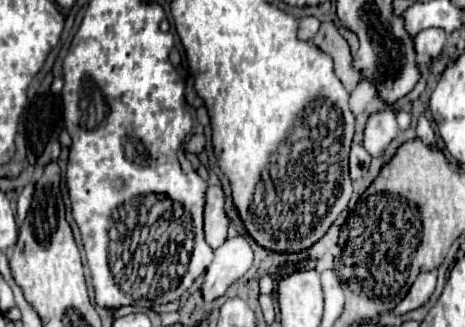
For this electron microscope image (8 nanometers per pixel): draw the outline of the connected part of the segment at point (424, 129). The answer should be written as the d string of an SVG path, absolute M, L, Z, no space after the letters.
M421 115L419 121L417 121L417 137L423 139L429 147L437 147L437 145L435 145L435 133L433 133L431 123L427 121L425 115Z

